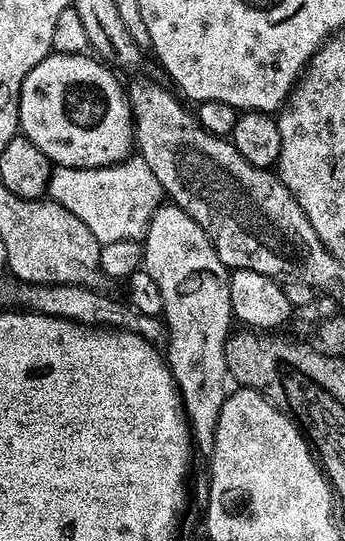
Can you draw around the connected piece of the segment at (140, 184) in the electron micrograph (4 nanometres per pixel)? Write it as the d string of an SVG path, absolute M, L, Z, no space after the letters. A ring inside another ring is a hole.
M129 157L106 167L55 166L48 192L49 198L82 220L102 245L123 239L139 240L148 230L150 217L165 198L158 177L150 173L150 165L139 157Z

